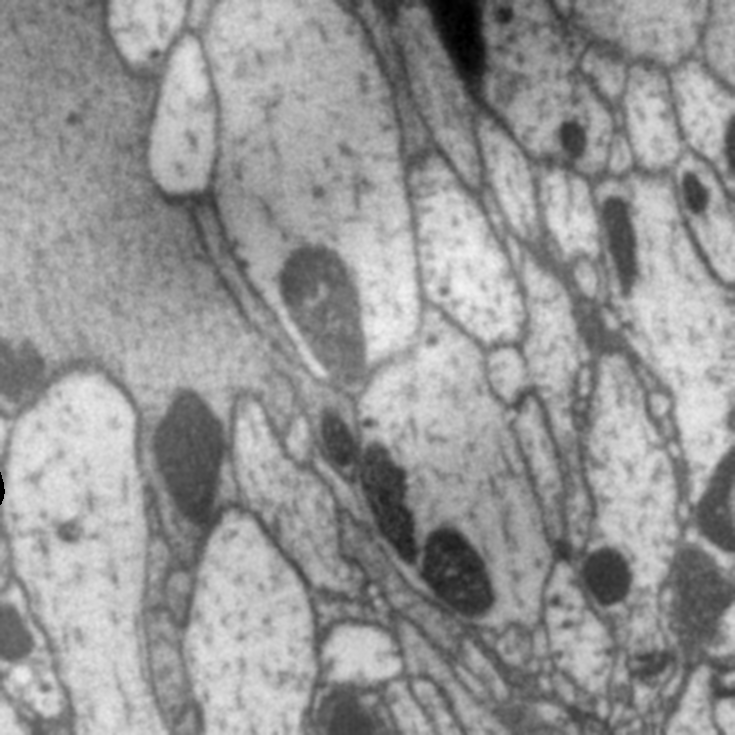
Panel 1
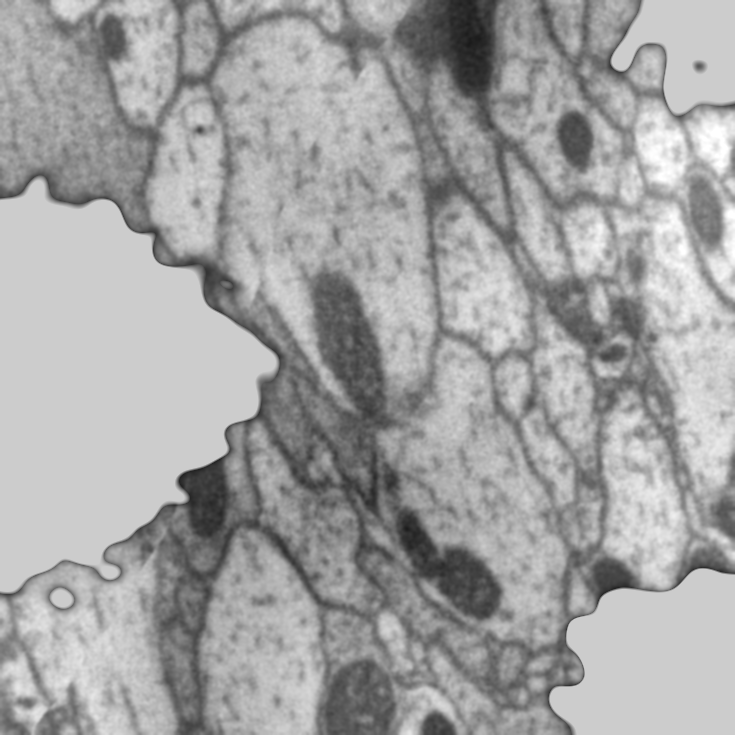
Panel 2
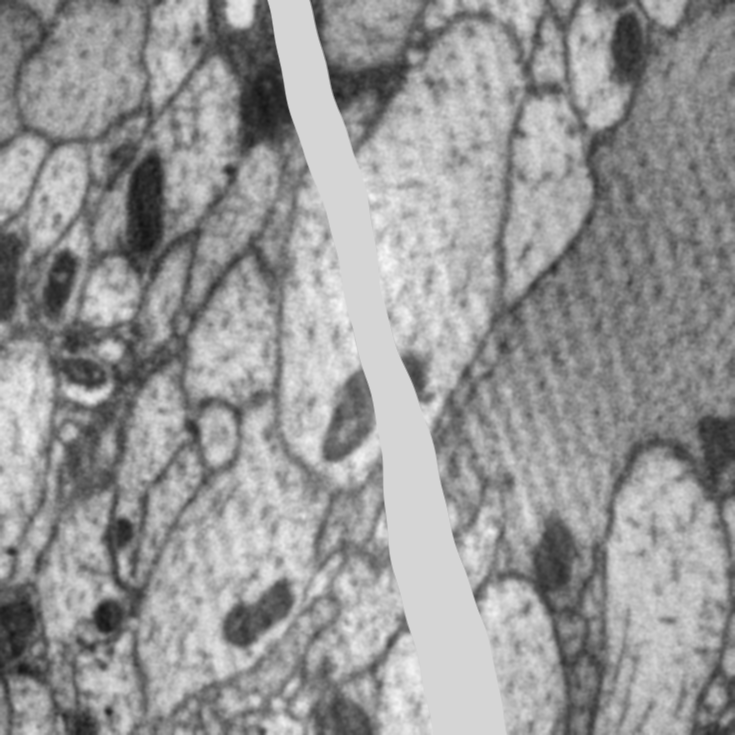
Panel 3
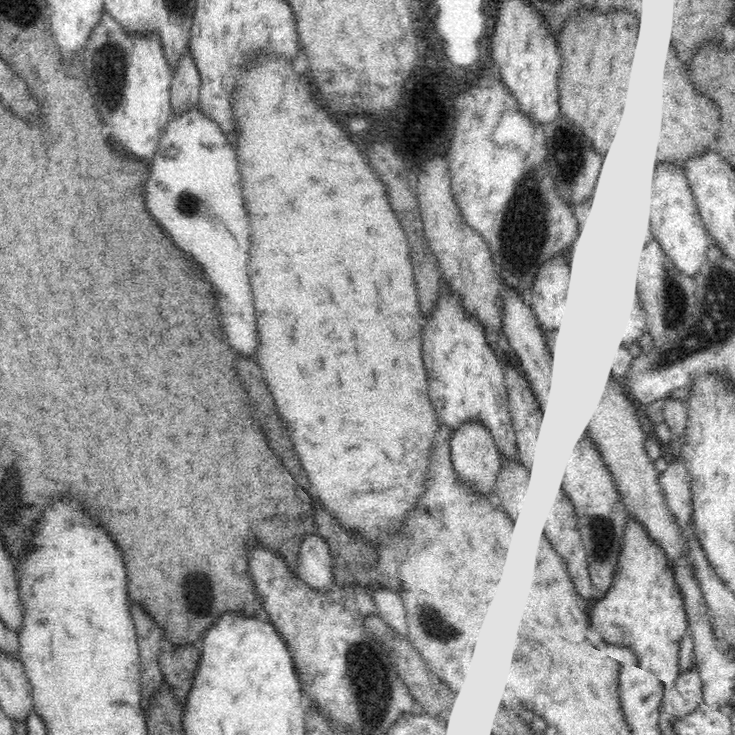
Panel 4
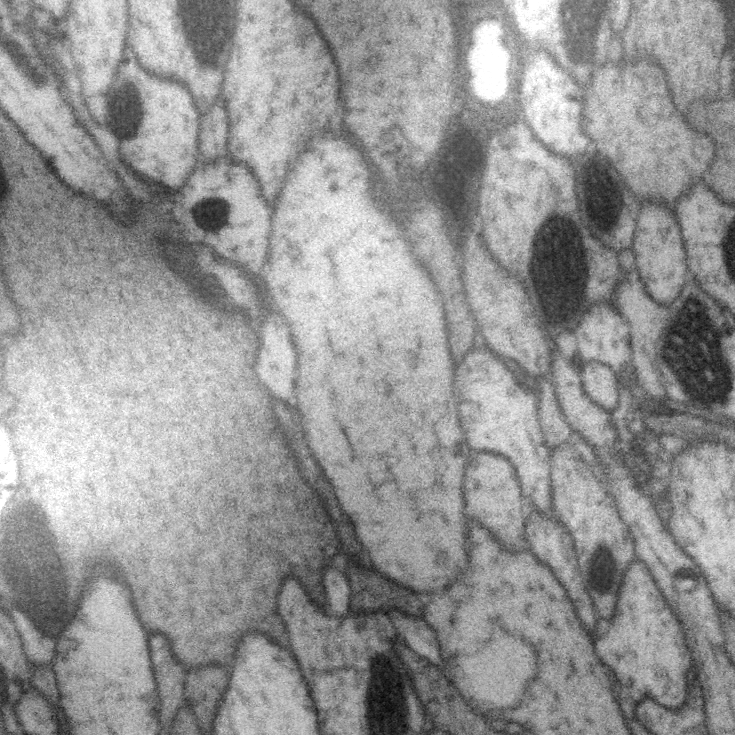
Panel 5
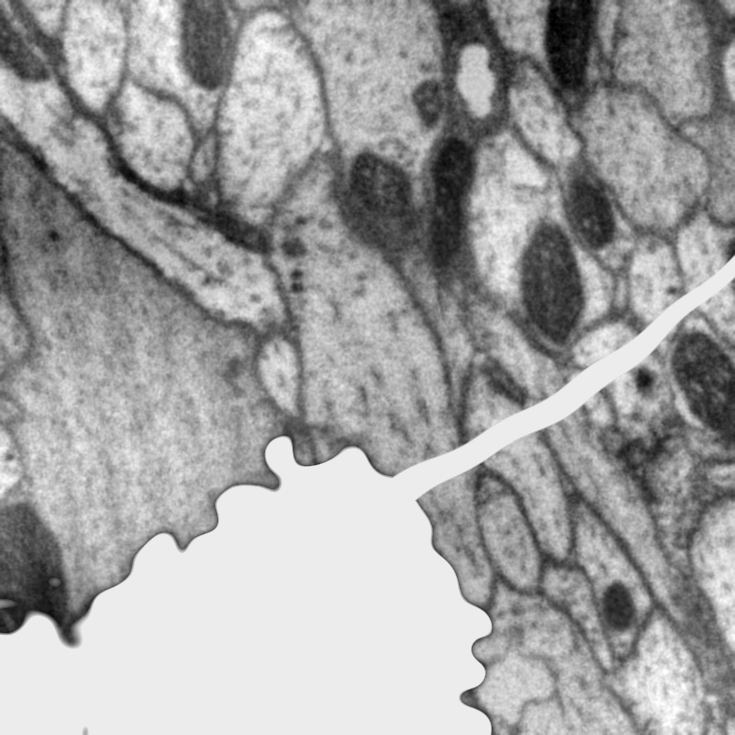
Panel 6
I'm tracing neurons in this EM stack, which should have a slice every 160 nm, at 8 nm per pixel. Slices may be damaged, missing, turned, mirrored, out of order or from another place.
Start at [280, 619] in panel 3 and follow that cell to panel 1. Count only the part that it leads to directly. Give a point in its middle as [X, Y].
[448, 496]

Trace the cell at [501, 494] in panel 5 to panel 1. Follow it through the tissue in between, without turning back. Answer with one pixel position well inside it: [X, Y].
[507, 371]

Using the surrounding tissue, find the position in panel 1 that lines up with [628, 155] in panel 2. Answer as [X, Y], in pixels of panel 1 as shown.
[621, 169]

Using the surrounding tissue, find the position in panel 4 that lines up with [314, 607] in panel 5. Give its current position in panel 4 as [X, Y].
[300, 609]

